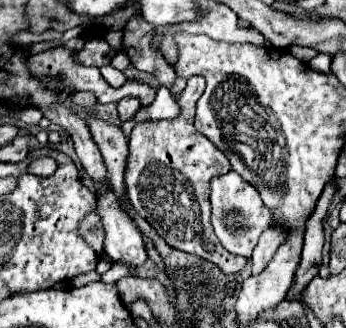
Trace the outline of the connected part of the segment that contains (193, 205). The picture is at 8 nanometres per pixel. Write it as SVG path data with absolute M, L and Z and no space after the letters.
M191 76L187 80L187 88L177 98L181 106L179 118L135 124L129 136L129 158L125 170L127 198L133 210L147 218L149 224L167 240L167 244L213 262L225 274L235 274L247 266L247 258L239 258L223 250L209 222L209 180L213 176L227 174L231 166L223 152L213 142L207 142L203 134L197 134L193 126L195 104L203 90L205 78Z

